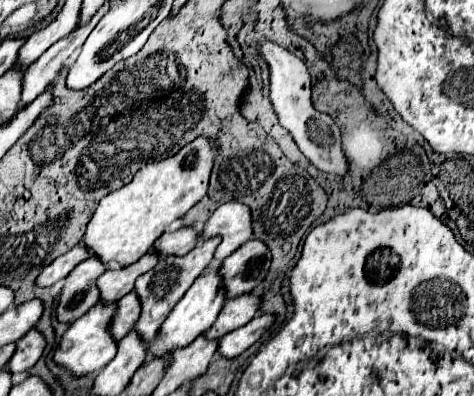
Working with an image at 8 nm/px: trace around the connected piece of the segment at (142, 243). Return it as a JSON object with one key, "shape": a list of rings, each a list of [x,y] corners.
{"shape":[[[201,136],[181,148],[175,156],[141,168],[129,184],[107,194],[99,202],[81,238],[81,246],[85,246],[91,256],[101,258],[101,262],[105,262],[113,270],[137,262],[143,254],[151,250],[153,242],[163,234],[169,224],[179,220],[207,194],[209,174],[215,156],[217,150],[211,148],[209,138]]]}

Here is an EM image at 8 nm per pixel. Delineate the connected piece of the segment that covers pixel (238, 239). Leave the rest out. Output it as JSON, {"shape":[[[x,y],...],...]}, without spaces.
{"shape":[[[239,202],[221,204],[201,228],[199,240],[209,240],[213,236],[221,236],[221,244],[213,254],[213,258],[221,262],[241,244],[251,240],[251,210]]]}

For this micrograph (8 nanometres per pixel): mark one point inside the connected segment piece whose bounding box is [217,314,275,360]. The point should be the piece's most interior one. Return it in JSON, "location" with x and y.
{"location":[231,345]}

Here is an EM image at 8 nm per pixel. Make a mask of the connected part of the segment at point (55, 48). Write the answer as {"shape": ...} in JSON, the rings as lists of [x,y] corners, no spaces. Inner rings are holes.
{"shape":[[[103,6],[87,26],[81,26],[77,30],[73,30],[73,34],[61,38],[59,42],[55,42],[37,62],[33,62],[33,66],[29,66],[29,70],[25,70],[23,74],[23,94],[21,94],[21,102],[19,108],[25,108],[27,102],[33,102],[33,98],[37,98],[39,94],[45,92],[45,88],[51,86],[51,82],[59,76],[59,72],[63,70],[65,62],[73,56],[73,52],[77,48],[83,46],[85,38],[89,36],[89,30],[93,30],[93,26],[103,18],[103,14],[109,10],[109,6]]]}

